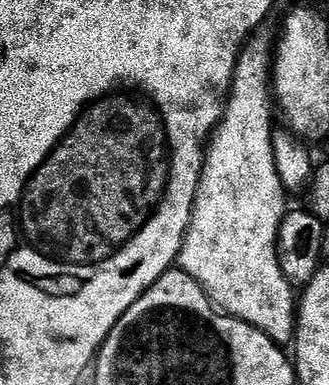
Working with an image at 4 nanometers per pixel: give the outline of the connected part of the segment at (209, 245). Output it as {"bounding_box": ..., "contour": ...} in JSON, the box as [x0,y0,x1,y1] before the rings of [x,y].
{"bounding_box":[179,49,299,348],"contour":[[[250,49],[248,53],[242,57],[237,63],[236,76],[233,77],[231,87],[231,95],[227,103],[224,119],[215,134],[212,141],[211,149],[208,151],[205,161],[205,173],[201,180],[201,188],[197,193],[197,209],[193,211],[193,223],[187,228],[189,236],[183,240],[183,249],[179,255],[180,269],[186,270],[200,286],[208,291],[210,298],[224,313],[230,318],[238,318],[247,324],[251,324],[255,328],[262,330],[272,342],[278,346],[285,348],[294,341],[297,332],[297,320],[299,317],[299,298],[293,289],[294,283],[285,275],[285,269],[281,266],[281,255],[279,253],[279,243],[281,240],[281,225],[285,220],[287,213],[287,195],[285,188],[281,183],[277,164],[275,162],[275,152],[273,151],[273,136],[275,127],[273,127],[273,114],[275,118],[275,87],[271,81],[271,58],[264,54],[261,50]]]}

